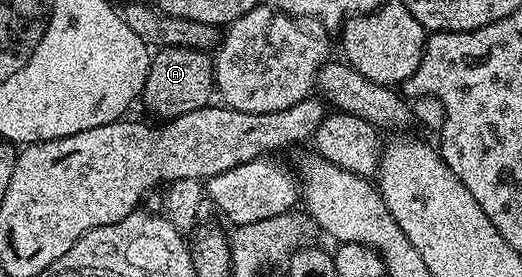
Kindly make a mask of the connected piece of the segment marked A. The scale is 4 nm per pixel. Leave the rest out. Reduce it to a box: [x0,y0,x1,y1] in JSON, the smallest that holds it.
[141,47,216,119]

